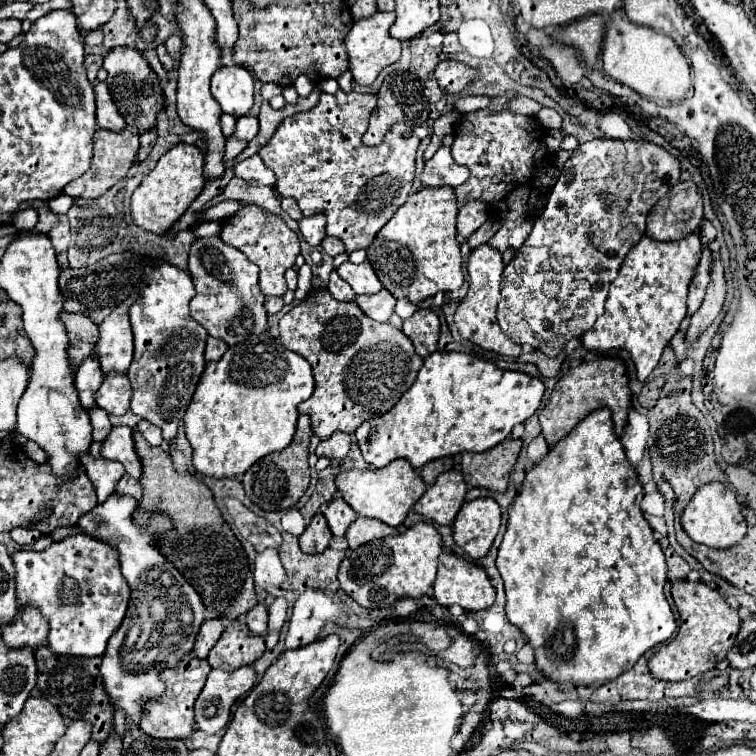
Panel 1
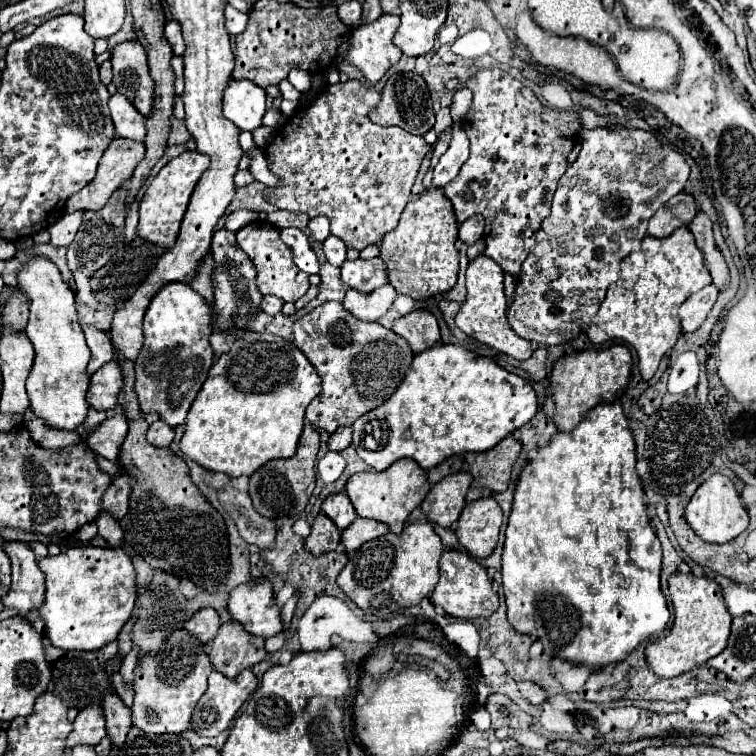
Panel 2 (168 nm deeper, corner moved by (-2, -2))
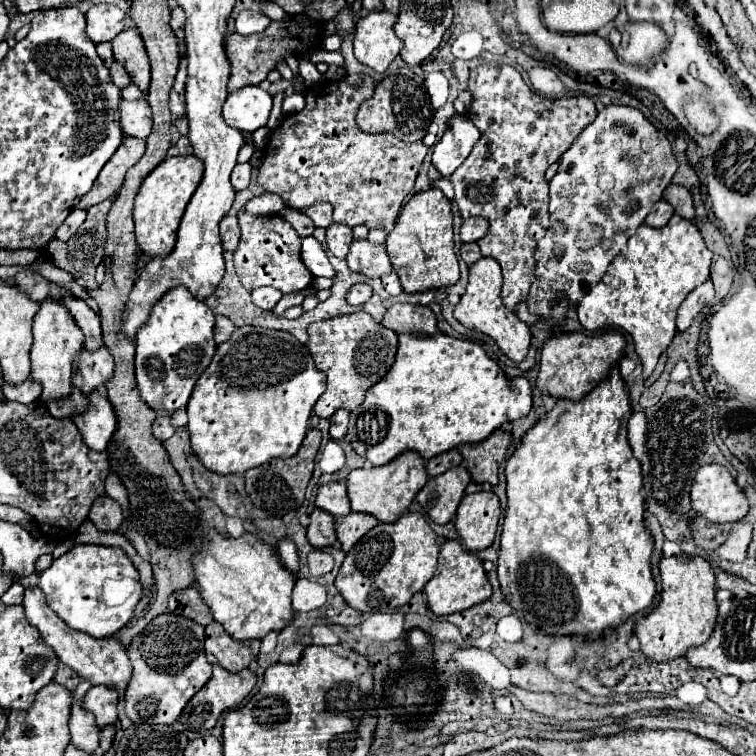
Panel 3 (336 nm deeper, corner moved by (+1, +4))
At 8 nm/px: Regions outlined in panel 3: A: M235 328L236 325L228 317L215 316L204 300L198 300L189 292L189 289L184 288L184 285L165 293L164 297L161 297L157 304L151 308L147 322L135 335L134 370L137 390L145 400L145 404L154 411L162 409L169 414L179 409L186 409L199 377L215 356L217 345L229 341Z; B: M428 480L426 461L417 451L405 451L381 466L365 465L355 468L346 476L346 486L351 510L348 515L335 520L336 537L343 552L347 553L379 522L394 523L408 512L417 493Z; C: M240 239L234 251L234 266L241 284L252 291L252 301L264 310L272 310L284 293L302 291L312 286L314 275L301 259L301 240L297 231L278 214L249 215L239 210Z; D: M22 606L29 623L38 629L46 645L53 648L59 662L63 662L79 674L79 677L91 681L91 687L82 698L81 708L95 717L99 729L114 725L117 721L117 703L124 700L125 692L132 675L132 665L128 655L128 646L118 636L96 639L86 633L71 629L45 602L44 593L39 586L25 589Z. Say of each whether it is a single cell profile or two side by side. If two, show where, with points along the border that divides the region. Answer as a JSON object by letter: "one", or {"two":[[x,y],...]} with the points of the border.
{"A":{"two":[[216,316],[213,325],[213,340],[217,344]]},"B":{"two":[[352,511],[368,512],[380,521]]},"C":{"two":[[252,291],[256,287],[268,285],[276,288],[283,294]]},"D":{"two":[[93,686],[97,684],[109,686],[116,693],[118,701]]}}

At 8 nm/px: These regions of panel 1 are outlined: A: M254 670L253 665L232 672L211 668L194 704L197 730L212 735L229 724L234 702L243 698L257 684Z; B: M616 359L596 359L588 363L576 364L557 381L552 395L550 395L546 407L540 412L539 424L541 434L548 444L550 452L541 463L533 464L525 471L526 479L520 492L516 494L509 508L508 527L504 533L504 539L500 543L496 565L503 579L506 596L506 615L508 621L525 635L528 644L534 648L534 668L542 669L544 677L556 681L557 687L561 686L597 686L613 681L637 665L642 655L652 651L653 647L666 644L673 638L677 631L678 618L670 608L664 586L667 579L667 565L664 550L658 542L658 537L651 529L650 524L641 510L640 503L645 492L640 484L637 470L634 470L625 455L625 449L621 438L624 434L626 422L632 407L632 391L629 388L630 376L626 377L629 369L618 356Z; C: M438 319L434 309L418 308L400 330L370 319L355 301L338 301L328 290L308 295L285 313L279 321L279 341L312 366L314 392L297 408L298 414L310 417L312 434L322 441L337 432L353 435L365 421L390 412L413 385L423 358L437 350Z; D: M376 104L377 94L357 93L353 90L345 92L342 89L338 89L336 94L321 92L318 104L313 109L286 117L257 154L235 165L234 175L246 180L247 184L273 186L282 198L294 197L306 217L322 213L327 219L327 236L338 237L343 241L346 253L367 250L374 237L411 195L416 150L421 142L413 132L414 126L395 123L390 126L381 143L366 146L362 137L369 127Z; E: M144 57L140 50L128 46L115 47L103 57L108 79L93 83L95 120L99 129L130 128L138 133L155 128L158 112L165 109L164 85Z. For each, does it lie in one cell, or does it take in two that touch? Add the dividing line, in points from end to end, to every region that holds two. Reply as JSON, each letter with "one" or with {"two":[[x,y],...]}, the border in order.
{"A":"one","B":{"two":[[620,438],[613,431],[613,423],[609,411],[601,407],[587,414],[550,450]]},"C":{"two":[[401,330],[412,343],[414,349],[423,357]]},"D":{"two":[[257,153],[275,176],[274,186]]},"E":{"two":[[105,81],[111,101],[127,127]]}}

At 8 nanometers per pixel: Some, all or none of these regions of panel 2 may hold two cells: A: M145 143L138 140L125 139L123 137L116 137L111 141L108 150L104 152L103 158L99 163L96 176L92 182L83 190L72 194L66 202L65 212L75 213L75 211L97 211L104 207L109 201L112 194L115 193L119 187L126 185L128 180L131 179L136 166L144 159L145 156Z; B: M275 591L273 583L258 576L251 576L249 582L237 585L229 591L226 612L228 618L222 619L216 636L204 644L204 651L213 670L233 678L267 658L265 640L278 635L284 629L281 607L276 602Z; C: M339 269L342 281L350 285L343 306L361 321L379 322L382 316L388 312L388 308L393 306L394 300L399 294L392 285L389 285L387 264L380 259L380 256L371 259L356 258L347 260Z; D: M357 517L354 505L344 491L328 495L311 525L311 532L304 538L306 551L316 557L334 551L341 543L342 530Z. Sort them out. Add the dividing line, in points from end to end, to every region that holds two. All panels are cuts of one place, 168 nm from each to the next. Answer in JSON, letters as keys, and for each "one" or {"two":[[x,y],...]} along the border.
{"A":"one","B":{"two":[[227,618],[237,621],[249,633],[260,636],[264,640]]},"C":{"two":[[388,284],[386,283],[368,292],[350,288]]},"D":{"two":[[321,512],[335,524],[340,532]]}}

